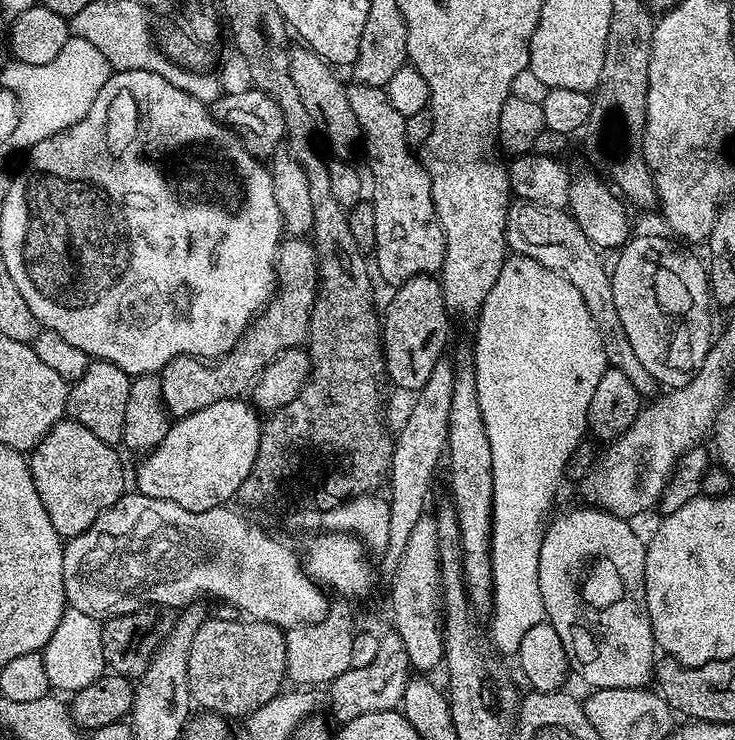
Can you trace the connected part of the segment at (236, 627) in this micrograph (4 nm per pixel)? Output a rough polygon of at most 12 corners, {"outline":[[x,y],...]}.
{"outline":[[205,619],[193,705],[243,718],[280,695],[285,629]]}

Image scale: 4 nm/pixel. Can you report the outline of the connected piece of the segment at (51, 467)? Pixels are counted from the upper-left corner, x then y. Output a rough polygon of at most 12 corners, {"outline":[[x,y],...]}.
{"outline":[[71,418],[31,449],[54,530],[82,534],[125,495],[113,445]]}

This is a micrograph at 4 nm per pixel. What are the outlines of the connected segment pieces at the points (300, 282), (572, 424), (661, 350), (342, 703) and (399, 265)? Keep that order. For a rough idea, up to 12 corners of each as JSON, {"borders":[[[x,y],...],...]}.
{"borders":[[[281,243],[276,295],[225,356],[158,375],[169,417],[243,397],[307,341],[316,249]],[[509,255],[476,323],[492,640],[545,623],[538,554],[607,370],[582,294]],[[667,235],[610,268],[618,322],[657,385],[714,339],[708,268]],[[396,631],[327,685],[331,719],[393,711],[410,665]],[[347,85],[368,155],[376,264],[444,267],[430,178],[384,88]]]}

